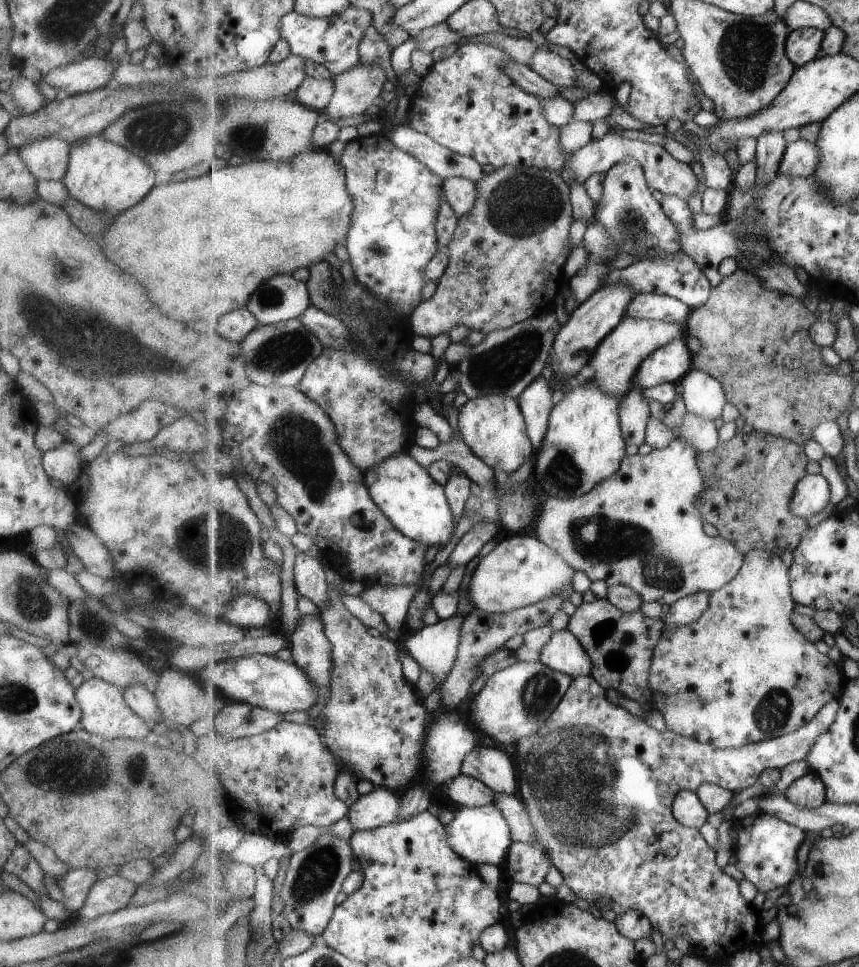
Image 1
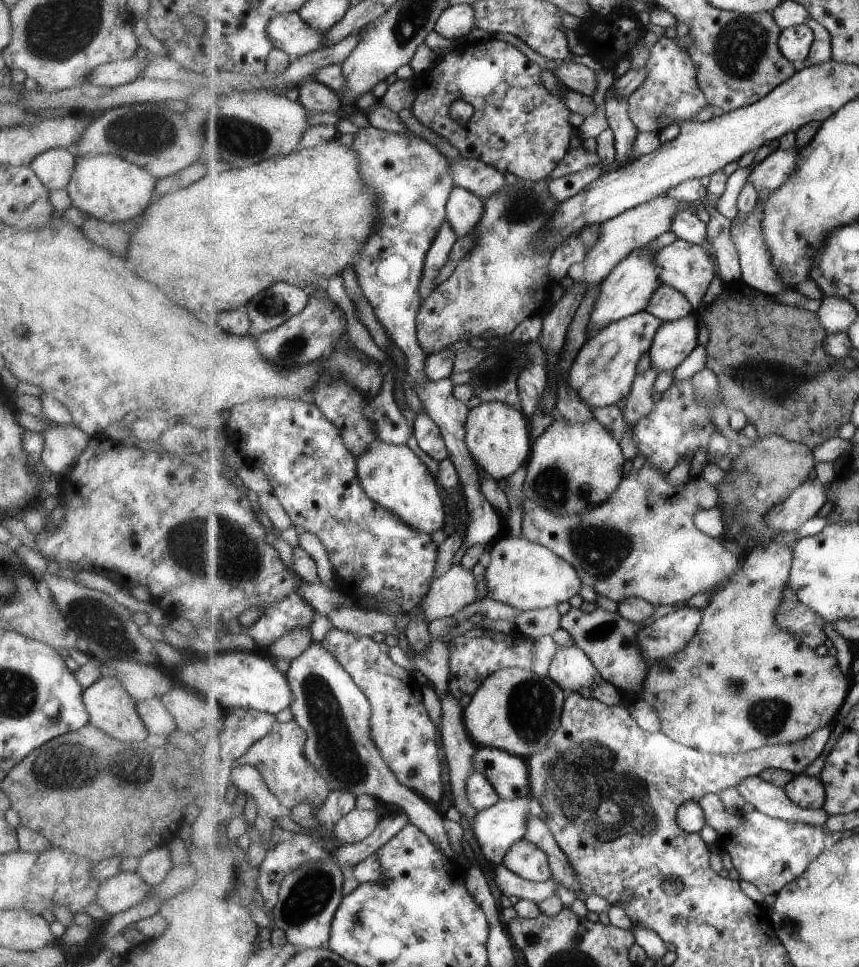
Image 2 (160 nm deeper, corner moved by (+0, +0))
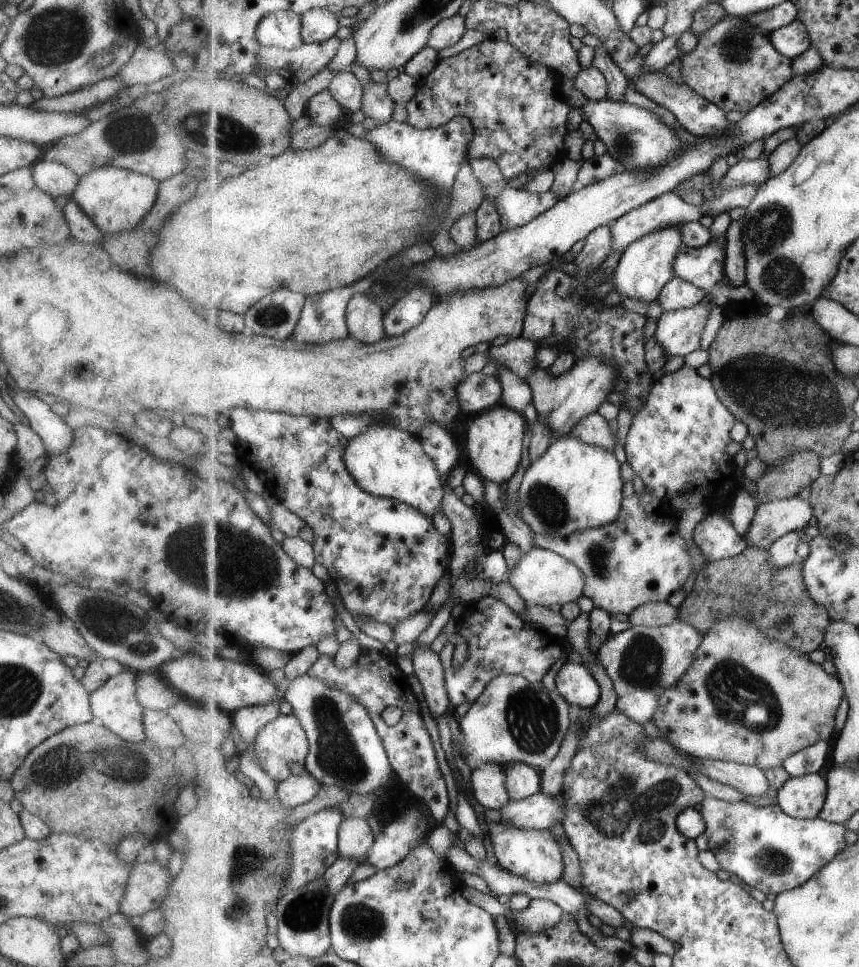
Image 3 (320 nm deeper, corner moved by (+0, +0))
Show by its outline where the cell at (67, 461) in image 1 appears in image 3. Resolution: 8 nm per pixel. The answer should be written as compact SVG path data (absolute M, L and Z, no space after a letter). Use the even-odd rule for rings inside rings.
M14 386L12 389L8 387L9 396L13 400L15 406L24 414L29 421L29 426L33 432L37 433L37 436L45 444L45 455L51 457L53 455L61 454L67 447L70 447L72 441L72 430L63 422L60 416L57 416L50 406L41 401L35 395L22 391Z

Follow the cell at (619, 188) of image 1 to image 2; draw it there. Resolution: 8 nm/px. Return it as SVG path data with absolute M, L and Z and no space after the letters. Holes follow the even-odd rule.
M609 89L606 94L605 111L608 124L616 137L616 163L619 166L627 166L637 160L634 148L640 131L629 116L628 100L611 98L611 96L613 92Z

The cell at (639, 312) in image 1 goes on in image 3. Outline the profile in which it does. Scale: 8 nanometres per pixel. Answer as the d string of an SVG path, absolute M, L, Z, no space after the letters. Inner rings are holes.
M676 276L663 287L657 301L661 303L665 312L684 309L695 303L699 304L703 298L706 298L706 292L687 279Z

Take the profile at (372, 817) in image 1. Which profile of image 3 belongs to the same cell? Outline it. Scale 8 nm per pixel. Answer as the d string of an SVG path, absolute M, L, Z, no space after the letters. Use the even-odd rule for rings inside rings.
M366 818L345 819L341 823L338 837L338 851L341 857L367 862L376 839Z

